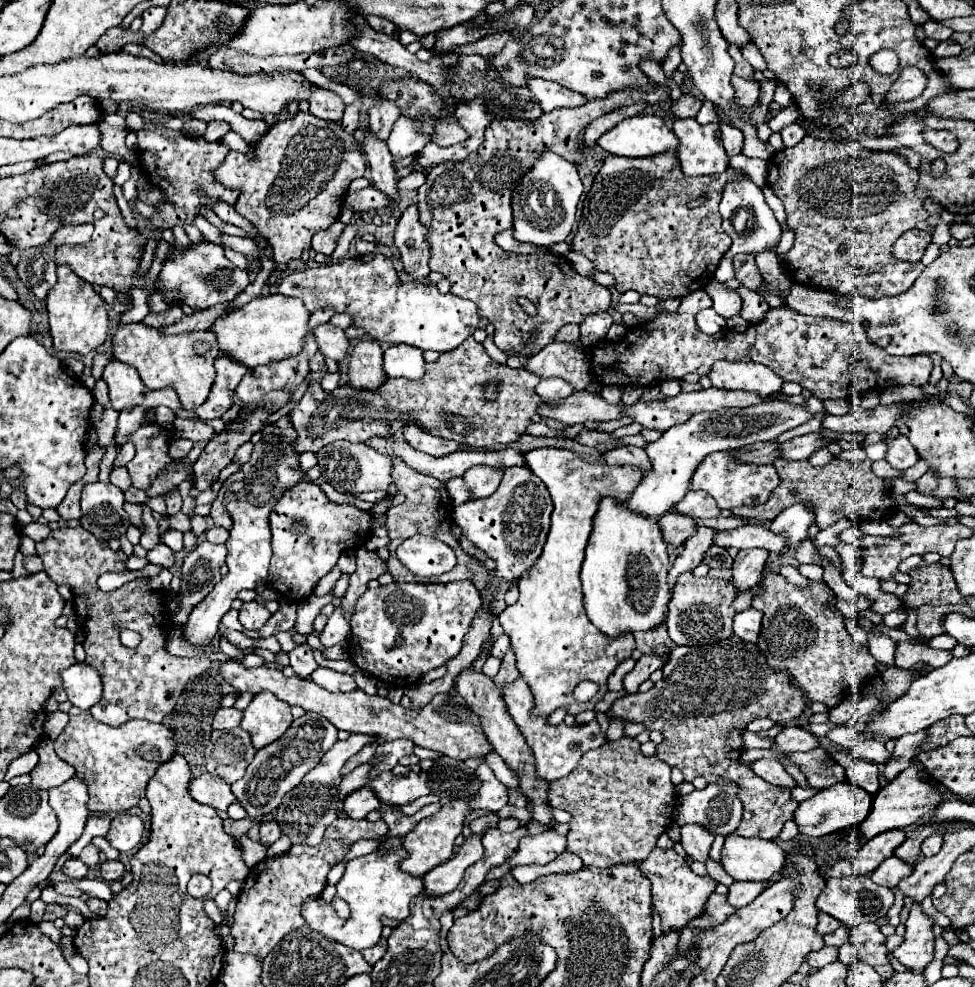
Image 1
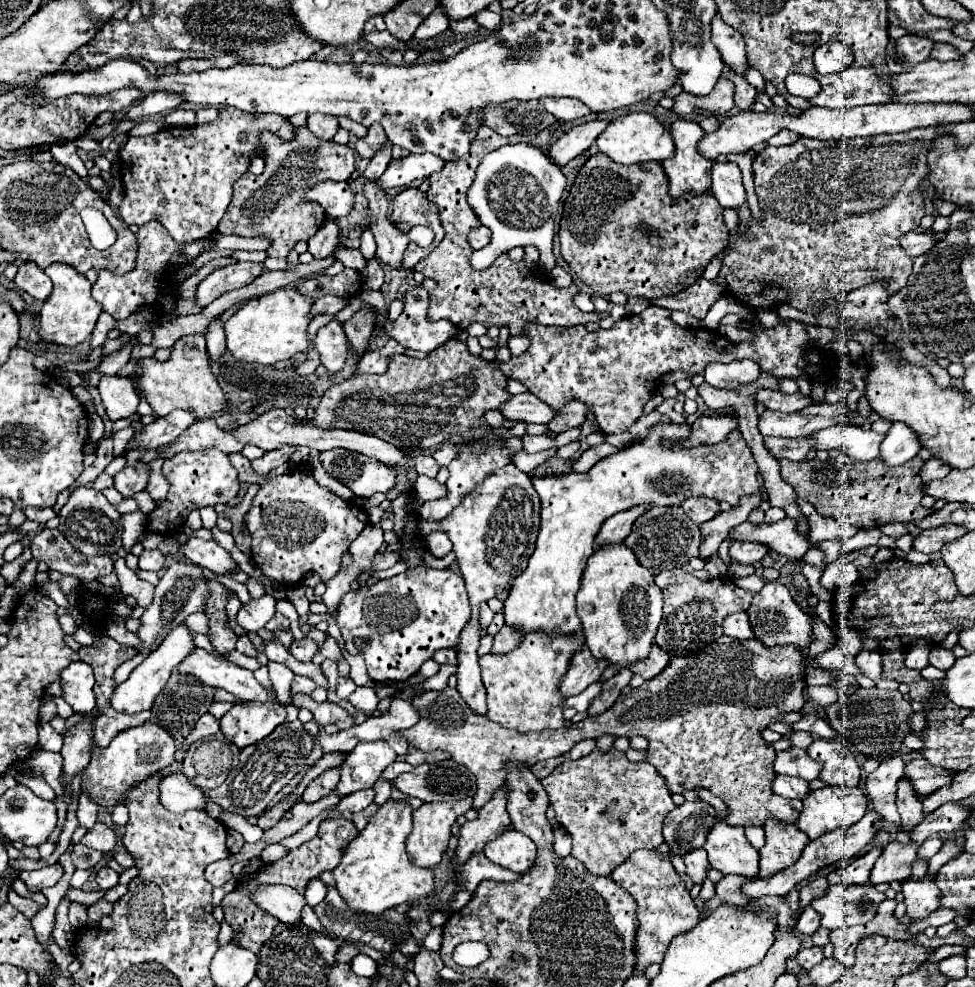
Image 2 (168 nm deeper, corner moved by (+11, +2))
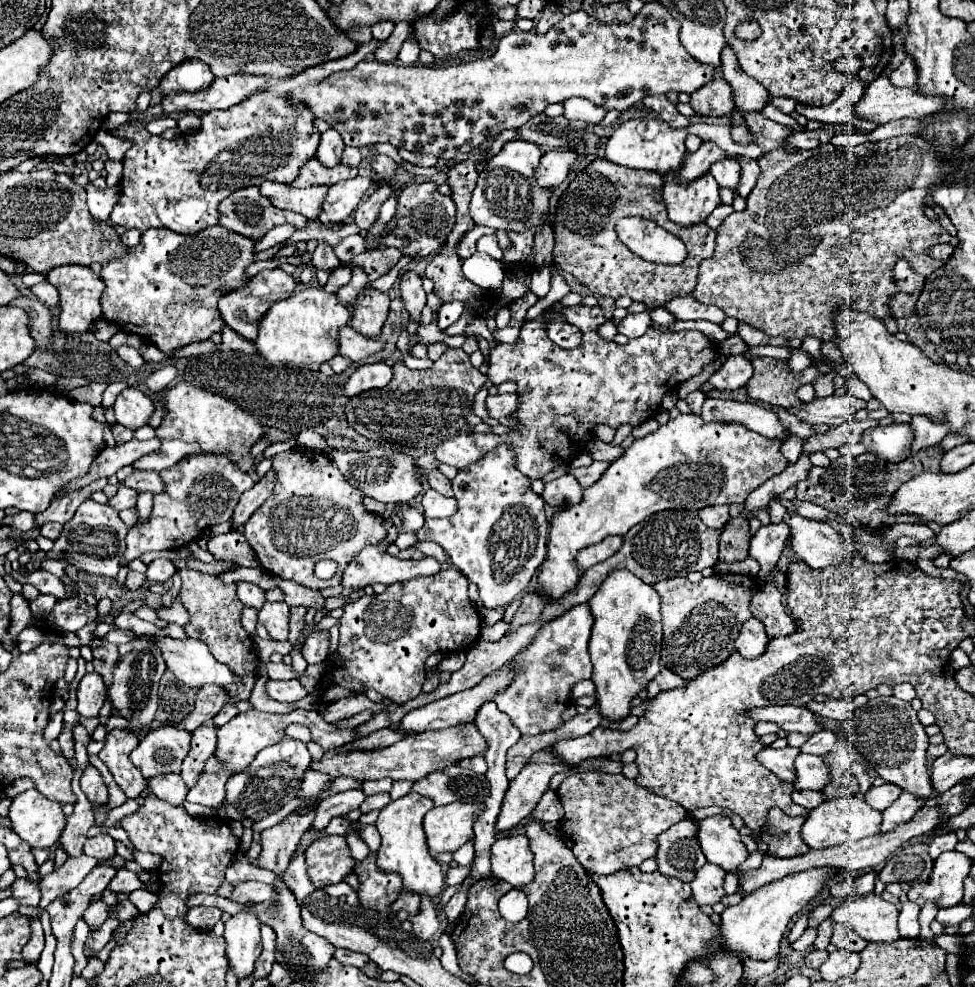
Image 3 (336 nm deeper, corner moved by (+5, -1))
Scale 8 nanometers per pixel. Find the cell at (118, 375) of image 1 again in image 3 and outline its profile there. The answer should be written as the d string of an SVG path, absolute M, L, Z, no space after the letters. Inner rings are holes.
M126 388L114 404L116 422L130 430L138 430L140 426L146 426L150 416L154 414L152 400L138 388Z

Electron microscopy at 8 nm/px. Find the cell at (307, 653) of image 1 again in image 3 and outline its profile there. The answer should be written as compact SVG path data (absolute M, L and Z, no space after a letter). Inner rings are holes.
M316 630L306 638L302 646L302 656L308 664L324 662L328 656L328 630Z

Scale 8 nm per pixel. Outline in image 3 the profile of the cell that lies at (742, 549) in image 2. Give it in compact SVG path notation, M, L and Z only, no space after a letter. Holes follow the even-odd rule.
M786 522L762 526L754 534L750 542L750 558L754 558L760 564L760 572L758 572L760 578L764 580L770 578L782 550L786 548L788 538L790 538L790 526L786 526Z

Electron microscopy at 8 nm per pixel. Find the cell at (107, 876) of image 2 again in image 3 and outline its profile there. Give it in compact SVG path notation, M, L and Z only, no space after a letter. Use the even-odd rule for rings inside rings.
M120 868L120 870L116 872L116 876L112 878L112 882L110 882L108 888L110 888L112 892L116 892L116 894L118 894L118 892L130 894L130 892L142 888L142 880L138 878L138 874L134 874L134 872L126 870L126 868Z

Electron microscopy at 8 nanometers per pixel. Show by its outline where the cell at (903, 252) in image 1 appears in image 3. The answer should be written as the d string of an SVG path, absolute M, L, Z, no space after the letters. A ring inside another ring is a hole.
M938 244L938 246L930 248L930 256L938 258L938 260L944 260L944 262L952 258L952 252L954 252L952 244Z

